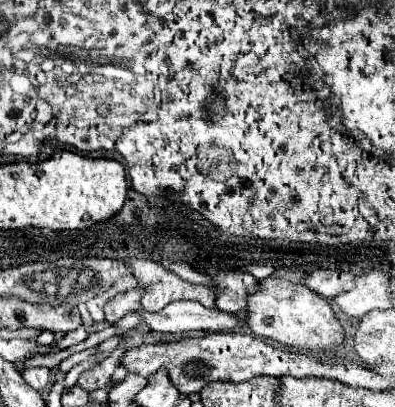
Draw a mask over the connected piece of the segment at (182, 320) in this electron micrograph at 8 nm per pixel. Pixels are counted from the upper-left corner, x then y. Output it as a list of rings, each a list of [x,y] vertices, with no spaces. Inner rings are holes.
[[[174,301],[158,313],[146,313],[144,307],[134,311],[152,331],[186,333],[186,331],[232,331],[242,321],[232,313],[212,311],[196,301]]]

